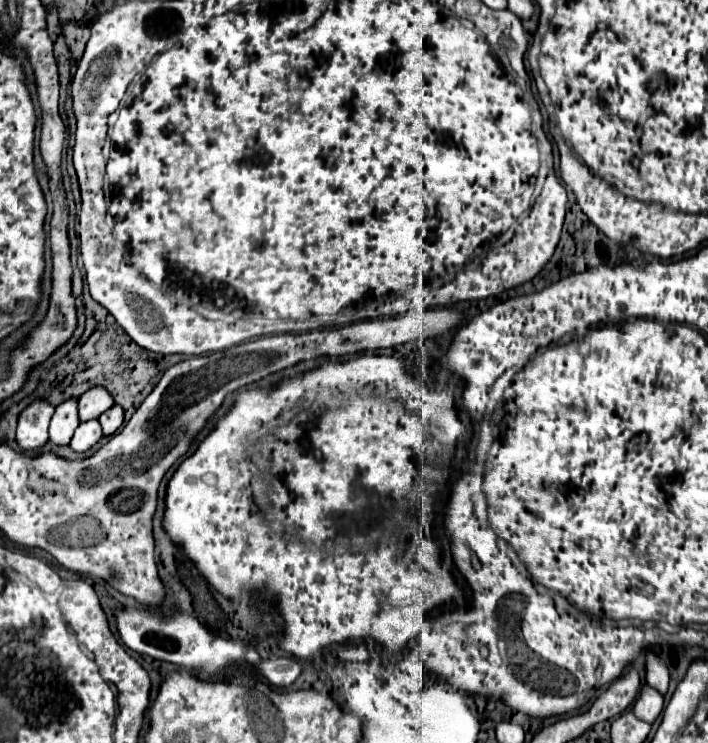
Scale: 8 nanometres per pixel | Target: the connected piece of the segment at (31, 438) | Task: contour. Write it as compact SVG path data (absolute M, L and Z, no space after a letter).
M36 397L18 417L18 431L16 441L24 451L38 451L48 441L48 423L54 413L54 405L44 399Z

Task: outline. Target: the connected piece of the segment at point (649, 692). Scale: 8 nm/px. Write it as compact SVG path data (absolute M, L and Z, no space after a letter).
M644 683L640 687L640 693L632 705L632 711L636 713L636 717L642 717L648 723L654 723L654 719L660 715L664 705L664 697L658 689L654 689L652 685Z

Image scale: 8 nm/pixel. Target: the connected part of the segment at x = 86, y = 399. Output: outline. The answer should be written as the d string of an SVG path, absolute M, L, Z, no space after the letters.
M102 385L90 387L86 393L80 395L80 403L78 403L80 421L100 417L106 409L110 409L110 405L114 405L114 397L106 387L102 387Z

